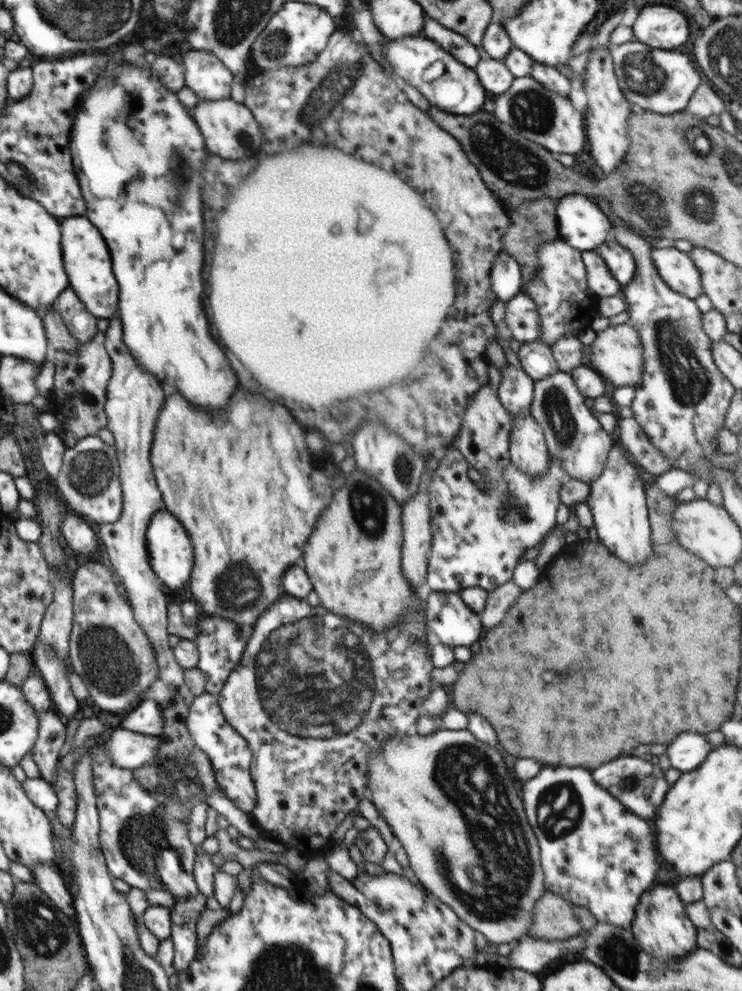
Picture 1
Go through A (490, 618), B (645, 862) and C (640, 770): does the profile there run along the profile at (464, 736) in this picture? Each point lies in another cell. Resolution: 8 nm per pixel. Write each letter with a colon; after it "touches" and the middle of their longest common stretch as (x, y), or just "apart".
A: apart
B: touches (536, 840)
C: apart

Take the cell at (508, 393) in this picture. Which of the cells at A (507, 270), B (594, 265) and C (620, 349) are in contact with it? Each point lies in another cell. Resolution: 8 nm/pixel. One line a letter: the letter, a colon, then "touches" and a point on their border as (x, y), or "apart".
A: apart
B: apart
C: apart

